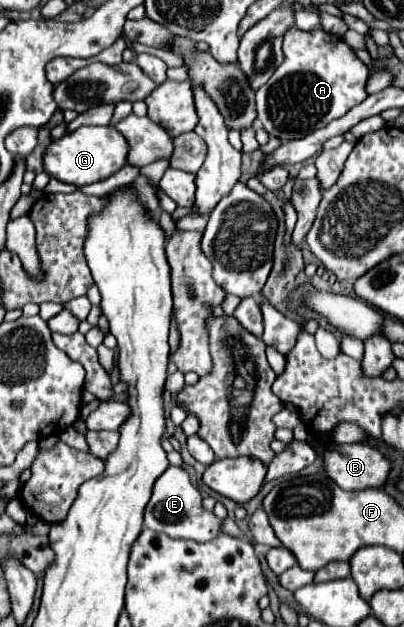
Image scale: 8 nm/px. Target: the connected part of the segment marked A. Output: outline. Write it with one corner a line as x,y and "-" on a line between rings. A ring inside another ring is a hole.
292,27
284,35
284,61
282,61
282,65
278,65
278,69
268,79
268,83
262,85
256,93
258,121
262,123
262,127
268,135
280,137
282,141
304,137
310,131
316,131
318,127
326,127
326,123
338,119
338,115
344,115
346,111
350,111
350,107
362,103
362,99
366,99
366,93
364,93
366,79
368,79
366,65
354,55
352,47
342,37
330,35
322,29
304,33
296,27

